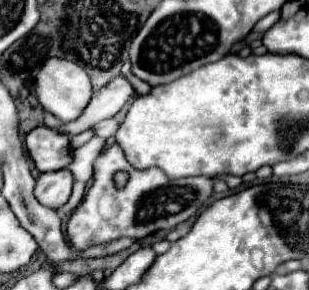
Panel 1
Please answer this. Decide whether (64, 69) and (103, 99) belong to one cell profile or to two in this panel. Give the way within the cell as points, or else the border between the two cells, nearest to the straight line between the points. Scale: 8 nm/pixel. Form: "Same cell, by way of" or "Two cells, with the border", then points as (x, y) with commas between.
Two cells, with the border (67, 123), (76, 120), (76, 118), (79, 118), (84, 113), (95, 91)

